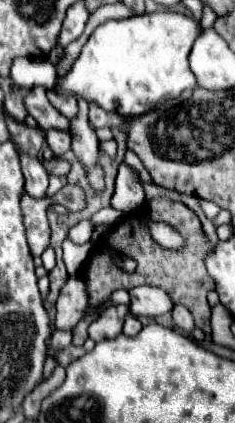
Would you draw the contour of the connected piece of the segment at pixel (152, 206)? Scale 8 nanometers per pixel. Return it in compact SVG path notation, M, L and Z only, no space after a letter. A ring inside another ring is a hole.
M156 196L156 198L148 200L140 212L124 214L120 218L120 222L112 228L112 232L108 232L106 238L102 238L100 242L96 242L92 246L90 258L88 258L86 266L82 268L80 276L86 282L90 300L88 300L88 308L84 312L84 318L72 330L72 344L82 346L86 342L88 326L92 324L92 320L96 320L104 312L106 302L110 300L110 294L114 290L120 290L120 288L130 290L130 288L140 286L140 284L150 284L150 286L158 286L158 288L168 290L170 298L176 304L182 304L192 312L192 316L196 320L196 328L200 328L206 336L210 336L210 332L212 332L210 330L210 306L208 306L206 294L208 294L208 290L214 288L214 282L212 282L212 278L208 278L208 272L206 272L206 266L204 266L204 258L210 252L212 252L212 244L204 236L204 230L202 230L198 216L180 202ZM150 220L166 222L174 230L178 230L184 236L184 246L180 250L168 250L168 248L160 246L150 236L150 230L148 230ZM118 256L128 256L128 258L136 260L138 262L136 272L128 274L128 272L120 270L116 266Z

